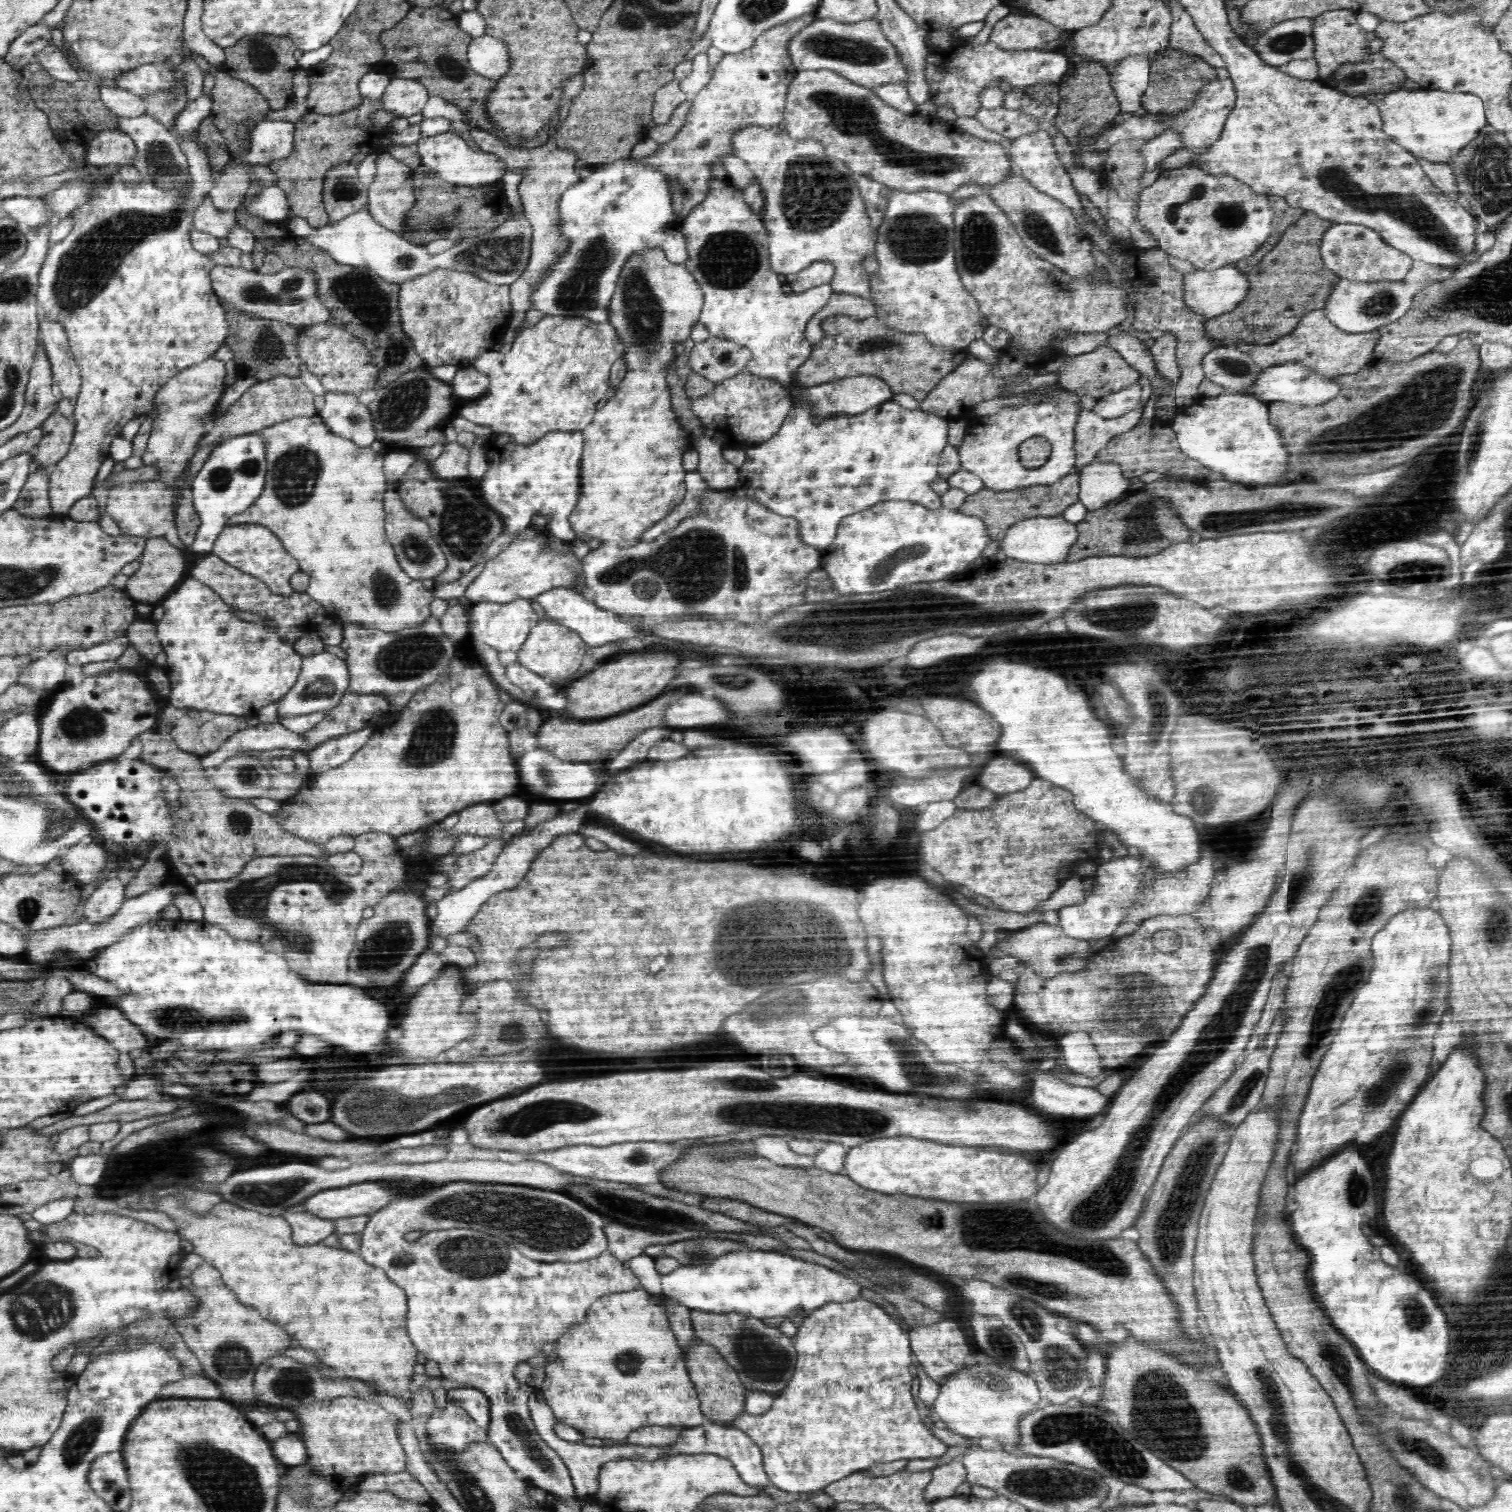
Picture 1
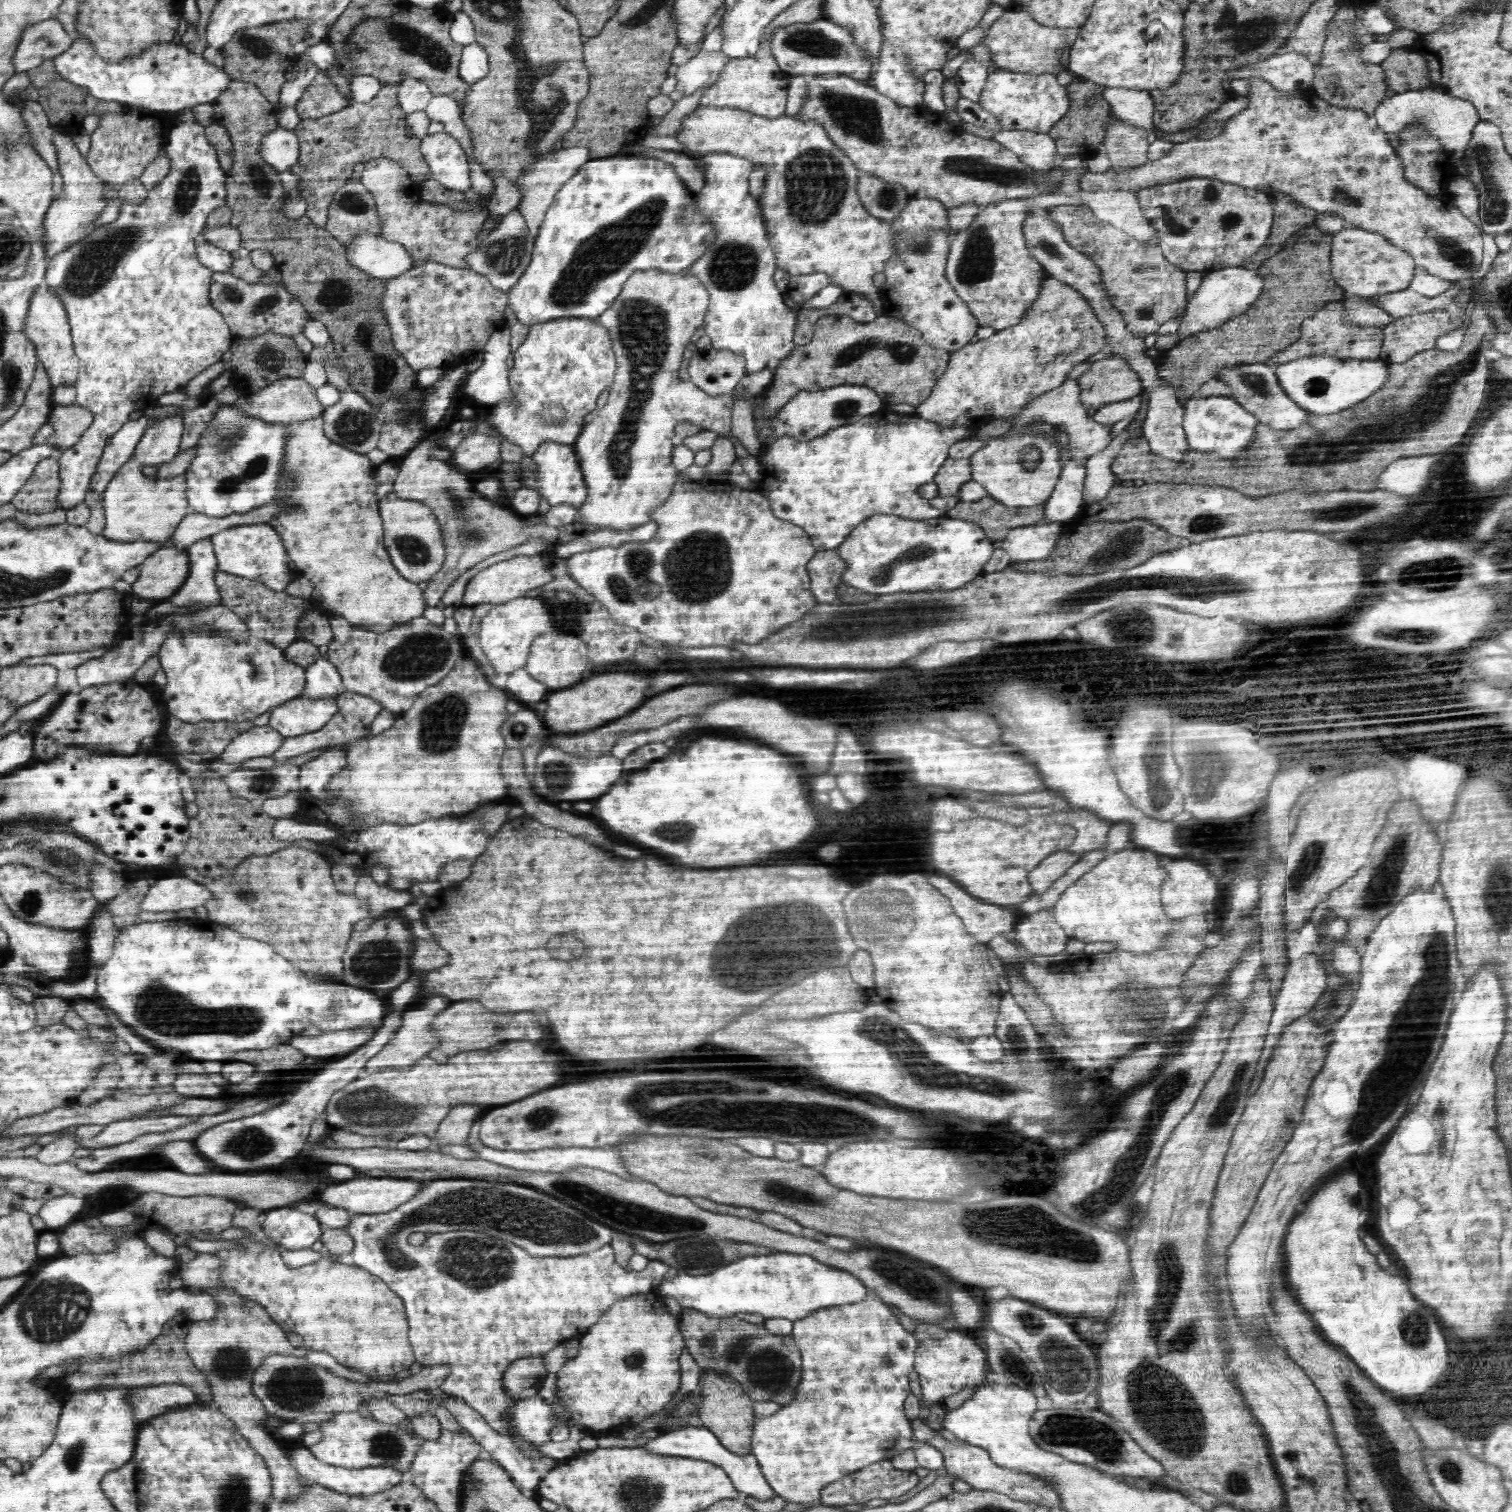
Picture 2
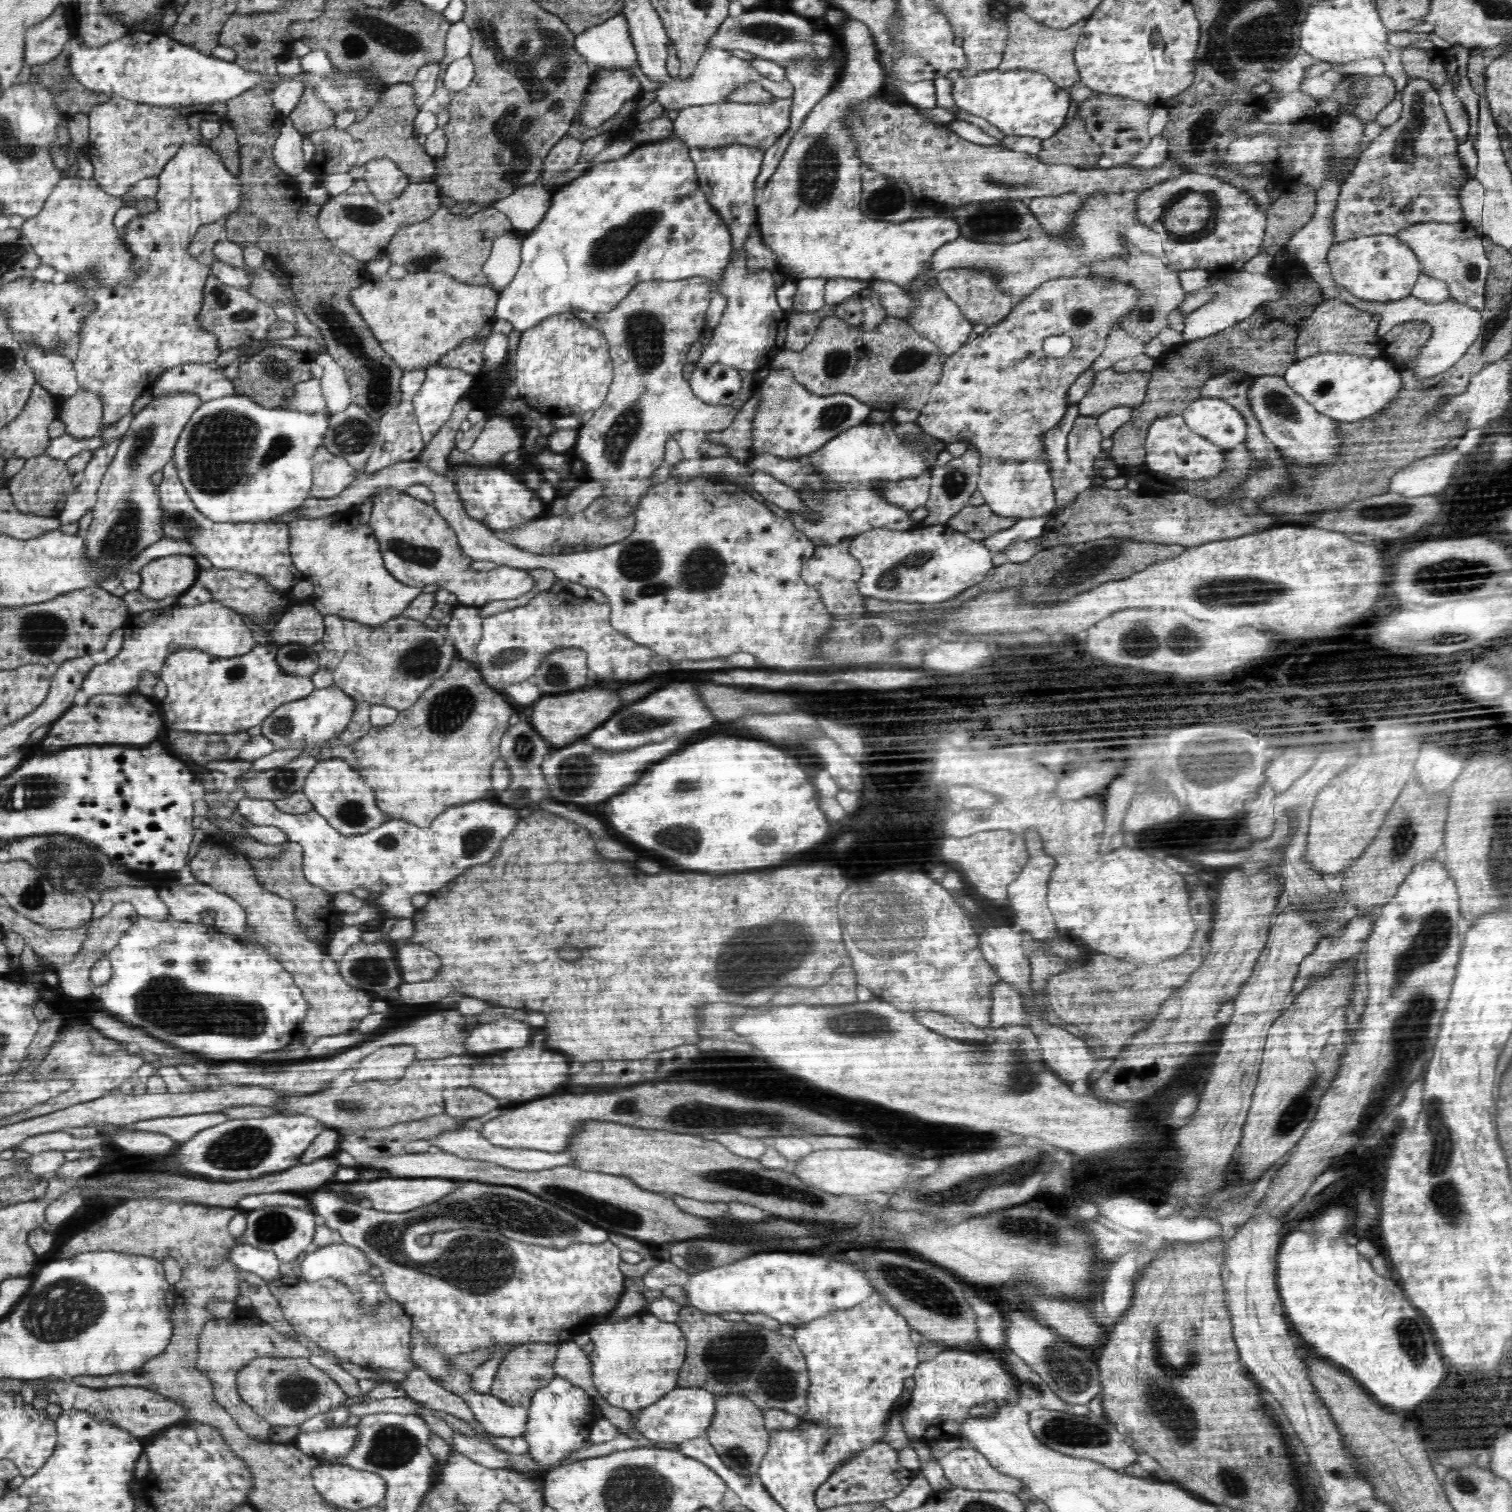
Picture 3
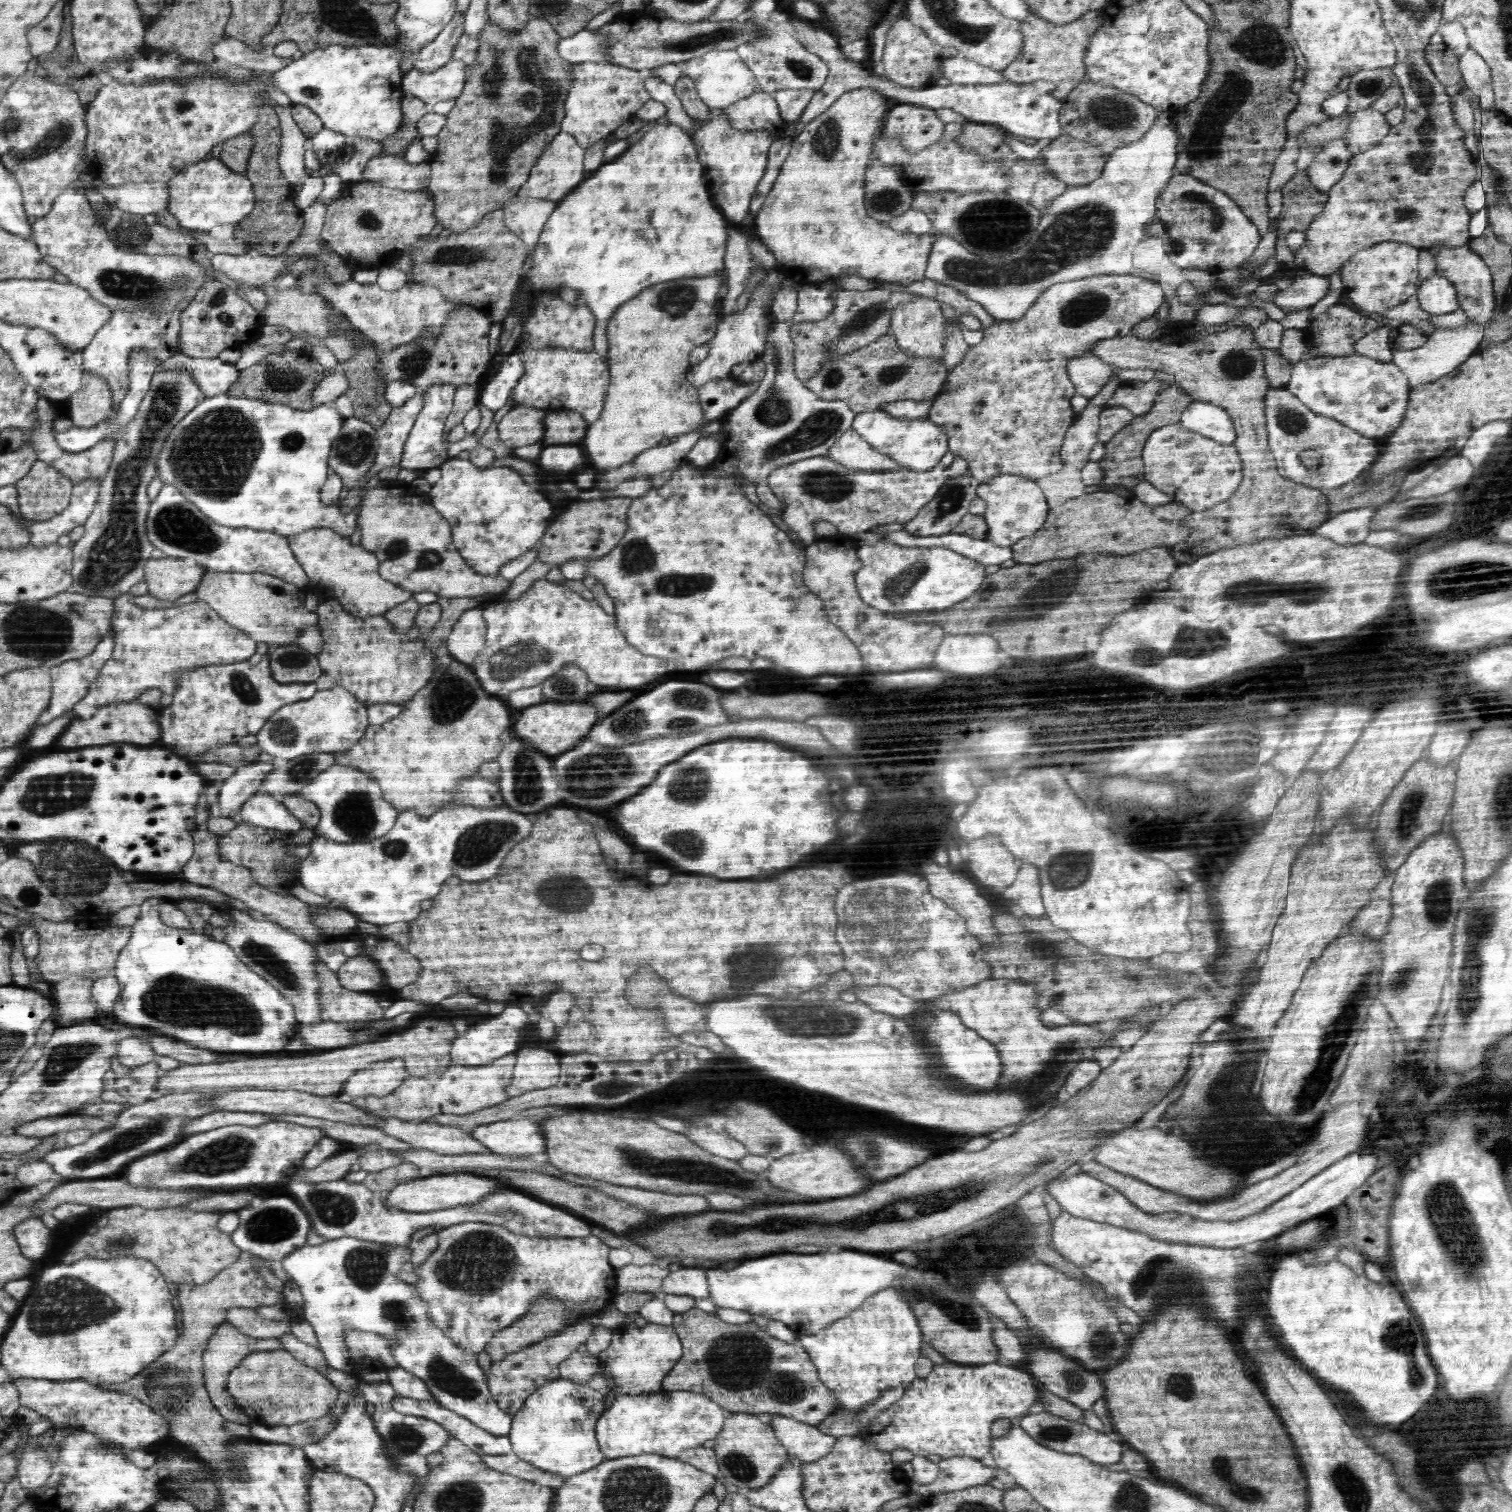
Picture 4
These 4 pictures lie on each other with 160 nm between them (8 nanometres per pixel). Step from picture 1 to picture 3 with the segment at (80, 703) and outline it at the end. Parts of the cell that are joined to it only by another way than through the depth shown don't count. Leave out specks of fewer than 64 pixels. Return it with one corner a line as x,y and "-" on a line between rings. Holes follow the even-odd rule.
138,691
128,694
94,694
83,706
73,704
52,722
48,736
43,738
44,748
64,748
78,744
130,744
140,746
154,742
162,730
162,716
148,697

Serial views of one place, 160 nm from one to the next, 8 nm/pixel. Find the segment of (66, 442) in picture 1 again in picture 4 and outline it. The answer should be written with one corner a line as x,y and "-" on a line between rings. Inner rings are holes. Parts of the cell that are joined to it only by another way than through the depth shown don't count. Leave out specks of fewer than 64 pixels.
82,372
82,375
81,389
68,398
64,413
73,426
88,428
113,415
112,391
104,378
88,372

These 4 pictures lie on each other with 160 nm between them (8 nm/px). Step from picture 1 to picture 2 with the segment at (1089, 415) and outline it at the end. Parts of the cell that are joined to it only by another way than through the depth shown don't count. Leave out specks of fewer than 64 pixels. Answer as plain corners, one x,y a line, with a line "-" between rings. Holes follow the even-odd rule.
1068,379
1060,384
1058,388
1044,392
1042,396
1034,398
1030,404
1026,404
1024,407
1025,410
1020,415
1010,418
1010,423
1012,425
1025,425
1026,423
1032,423
1034,420
1042,420
1050,425
1064,427
1066,433
1068,433
1070,459
1074,463
1083,465
1090,456
1104,450
1114,438
1111,433
1111,426
1102,426
1093,418
1088,417
1088,409
1080,400
1080,385
1077,384
1076,379

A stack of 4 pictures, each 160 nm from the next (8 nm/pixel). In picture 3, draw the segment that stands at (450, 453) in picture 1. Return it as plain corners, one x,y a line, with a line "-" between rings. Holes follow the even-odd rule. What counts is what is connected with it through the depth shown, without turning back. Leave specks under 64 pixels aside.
510,416
487,418
485,427
468,452
479,463
501,463
504,454
523,446
524,440
516,427
517,424
518,422

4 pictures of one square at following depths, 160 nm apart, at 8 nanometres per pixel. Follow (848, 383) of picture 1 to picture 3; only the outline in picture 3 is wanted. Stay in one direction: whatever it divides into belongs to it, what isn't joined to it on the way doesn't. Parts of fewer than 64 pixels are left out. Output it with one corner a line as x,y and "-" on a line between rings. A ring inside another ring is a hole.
770,368
770,373
758,382
760,410
753,422
754,454
774,454
782,459
798,458
820,450
820,446
844,430
864,423
875,408
870,403
860,402
851,394
838,392
828,395
812,394
802,386
788,369

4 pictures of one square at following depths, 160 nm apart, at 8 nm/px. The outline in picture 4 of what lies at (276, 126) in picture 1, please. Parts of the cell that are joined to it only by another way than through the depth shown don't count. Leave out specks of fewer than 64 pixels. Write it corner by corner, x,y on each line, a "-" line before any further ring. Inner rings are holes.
276,106
275,111
278,113
282,131
279,168
290,186
298,192
310,176
304,164
305,150
310,139
298,129
291,106

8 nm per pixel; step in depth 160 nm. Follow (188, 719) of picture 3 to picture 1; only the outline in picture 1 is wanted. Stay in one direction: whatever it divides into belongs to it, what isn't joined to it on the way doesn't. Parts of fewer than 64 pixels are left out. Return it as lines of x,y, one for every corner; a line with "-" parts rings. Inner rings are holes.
192,576
184,578
166,597
164,606
164,617
155,624
158,624
157,638
160,640
162,651
166,652
167,664
164,666
164,673
168,675
172,684
172,694
168,695
172,706
250,717
255,716
262,706
280,700
296,685
303,656
294,651
294,646
284,643
284,640
268,626
238,620
232,614
232,610
236,609
226,605
202,581

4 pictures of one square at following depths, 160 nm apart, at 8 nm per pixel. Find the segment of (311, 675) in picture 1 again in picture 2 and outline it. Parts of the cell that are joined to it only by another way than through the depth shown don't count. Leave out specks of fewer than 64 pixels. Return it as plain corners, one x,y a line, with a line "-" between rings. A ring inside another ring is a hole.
321,656
310,666
306,666
306,687
298,697
308,699
323,699
331,696
338,696
344,692
342,677
337,668

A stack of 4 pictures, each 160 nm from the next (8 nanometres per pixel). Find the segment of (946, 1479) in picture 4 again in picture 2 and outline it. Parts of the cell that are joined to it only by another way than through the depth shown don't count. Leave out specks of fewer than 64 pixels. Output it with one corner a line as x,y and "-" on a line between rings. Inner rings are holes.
919,1417
911,1421
911,1427
912,1439
914,1441
922,1441
937,1448
944,1457
944,1470
949,1474
957,1476
958,1479
967,1482
974,1489
1004,1493
1006,1496
1012,1498
1012,1500
1032,1505
1062,1506
1062,1498
1060,1498
1058,1491
1051,1486
1050,1480
1035,1478
1035,1475
1028,1474
1027,1471
1008,1470
1003,1466
998,1466
995,1462
992,1462
991,1455
987,1450
968,1444
962,1440
948,1441
942,1435
936,1435
936,1430
932,1430

